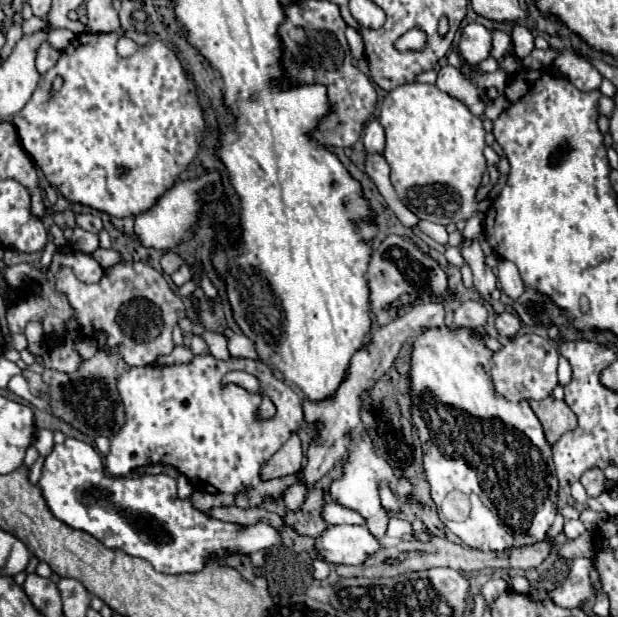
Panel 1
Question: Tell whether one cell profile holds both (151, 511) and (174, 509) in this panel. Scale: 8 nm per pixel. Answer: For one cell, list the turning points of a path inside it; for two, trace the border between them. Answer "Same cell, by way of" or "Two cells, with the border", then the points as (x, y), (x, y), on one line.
Same cell, by way of (165, 509)

